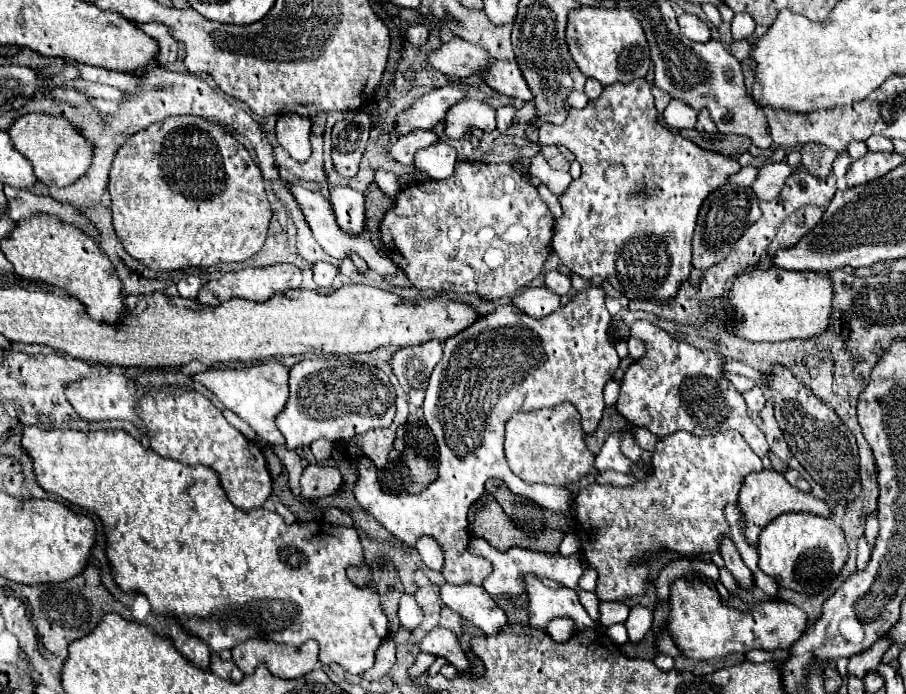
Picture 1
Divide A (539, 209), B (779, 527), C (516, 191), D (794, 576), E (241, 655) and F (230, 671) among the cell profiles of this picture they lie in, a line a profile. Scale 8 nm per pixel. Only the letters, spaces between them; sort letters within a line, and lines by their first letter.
A C
B D
E
F

